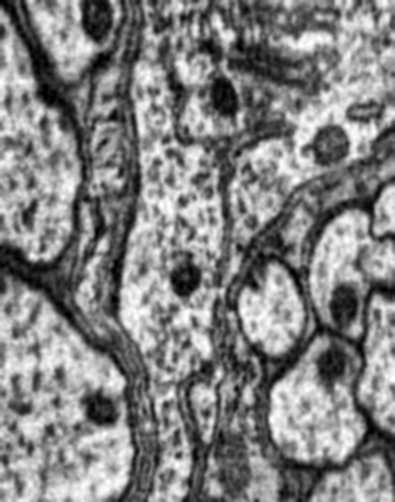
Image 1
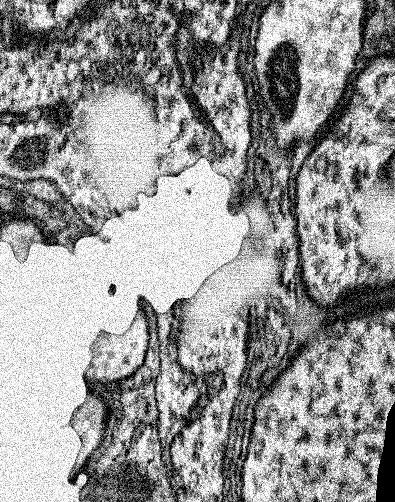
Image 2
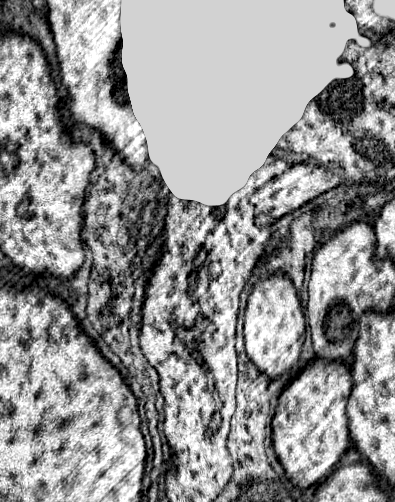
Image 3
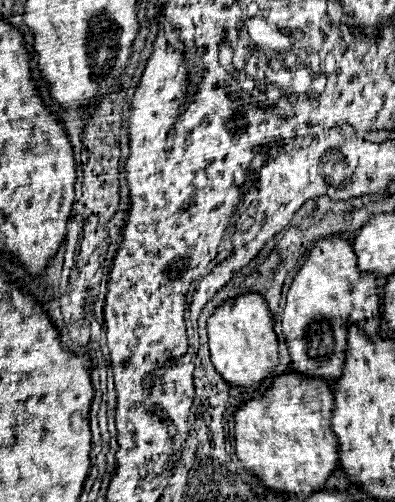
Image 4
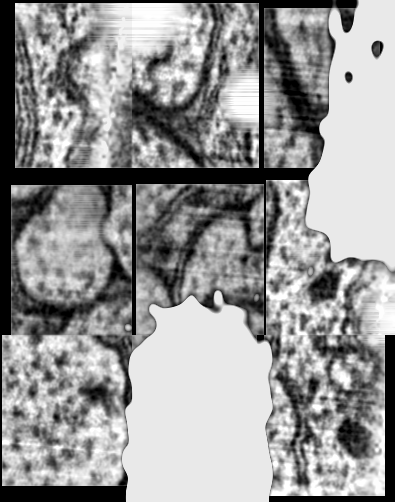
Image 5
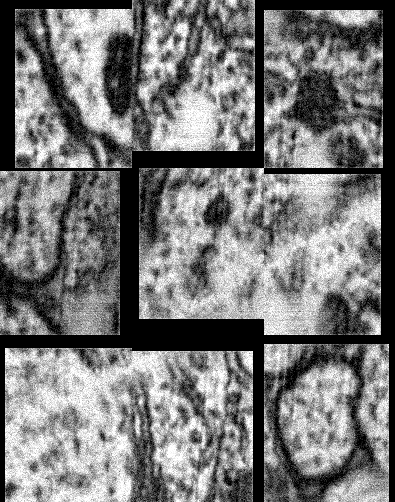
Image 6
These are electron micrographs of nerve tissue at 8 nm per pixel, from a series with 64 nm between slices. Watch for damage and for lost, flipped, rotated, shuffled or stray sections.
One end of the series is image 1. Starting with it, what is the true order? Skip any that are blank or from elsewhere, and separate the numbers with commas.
1, 5, 4, 2, 6, 3

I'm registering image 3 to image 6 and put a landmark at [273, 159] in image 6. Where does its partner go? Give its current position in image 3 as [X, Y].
[289, 148]

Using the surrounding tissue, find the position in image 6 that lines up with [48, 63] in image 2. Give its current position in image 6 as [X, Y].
[335, 51]

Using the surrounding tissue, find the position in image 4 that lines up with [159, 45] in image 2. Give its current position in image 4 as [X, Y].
[244, 34]

